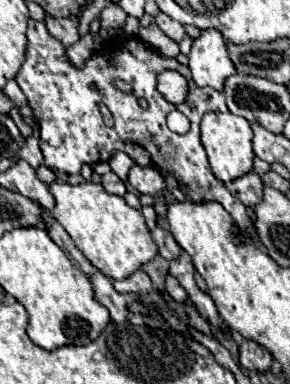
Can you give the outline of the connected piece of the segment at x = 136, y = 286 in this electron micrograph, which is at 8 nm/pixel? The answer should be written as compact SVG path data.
M137 270L133 276L129 276L127 280L113 280L113 286L117 292L135 292L135 294L147 294L147 292L153 292L153 284L151 284L151 278L143 272L143 270Z

